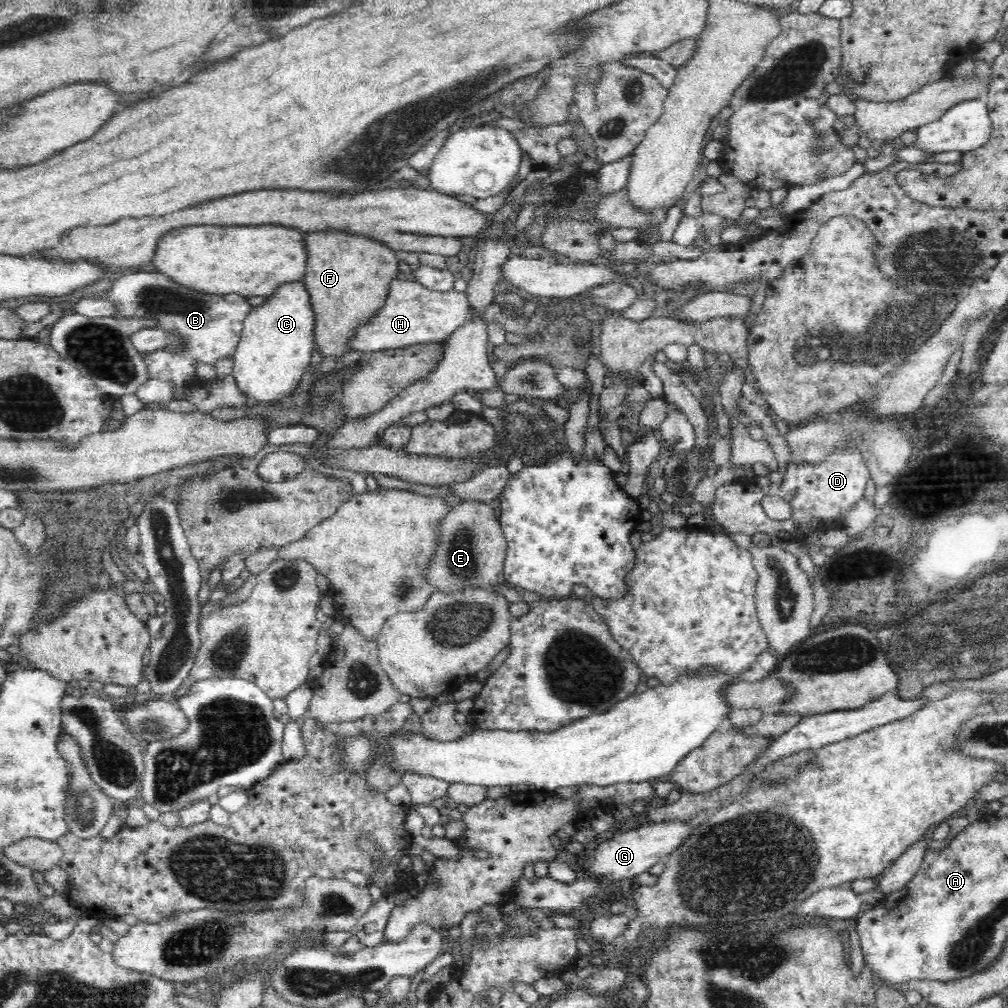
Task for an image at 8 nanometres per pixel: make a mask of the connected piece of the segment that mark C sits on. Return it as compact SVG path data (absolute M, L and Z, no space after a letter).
M300 280L280 285L264 304L253 307L244 319L240 342L233 356L232 375L241 393L254 398L257 402L274 402L292 396L292 392L300 384L302 374L310 367L312 352L315 349L313 337L315 326L310 295L304 282Z

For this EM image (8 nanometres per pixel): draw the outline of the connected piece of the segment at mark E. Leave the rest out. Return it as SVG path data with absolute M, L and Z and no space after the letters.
M464 500L453 507L454 512L442 520L442 540L437 540L438 552L434 552L434 564L430 564L430 572L426 572L426 580L430 580L434 591L460 592L464 588L492 589L500 593L502 585L498 576L502 572L507 556L507 540L499 524L497 513L490 508L490 503L478 500Z

